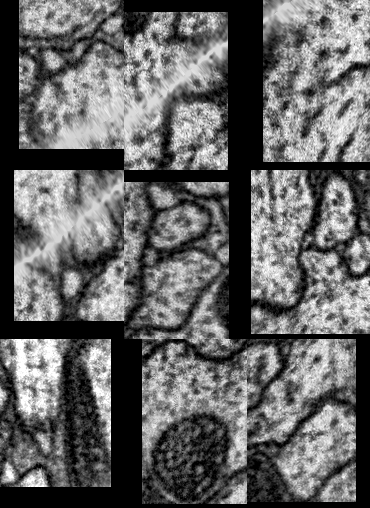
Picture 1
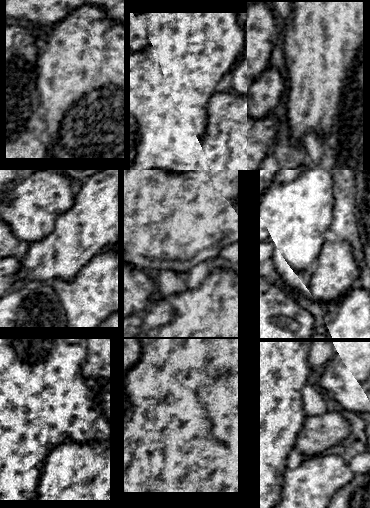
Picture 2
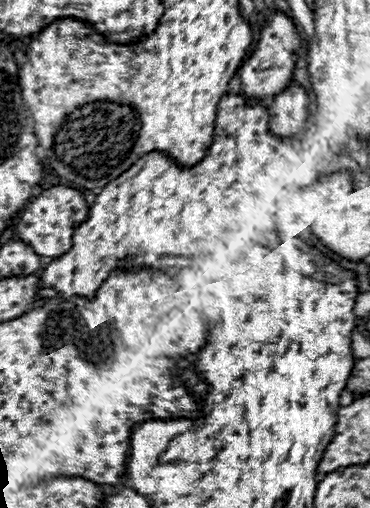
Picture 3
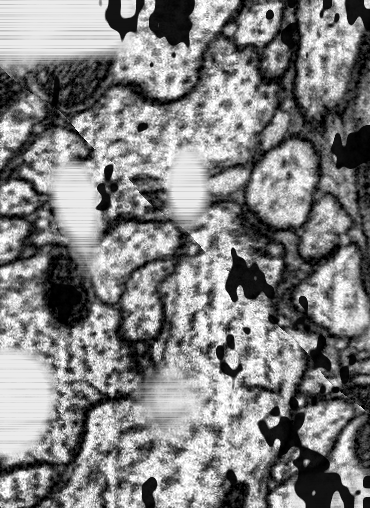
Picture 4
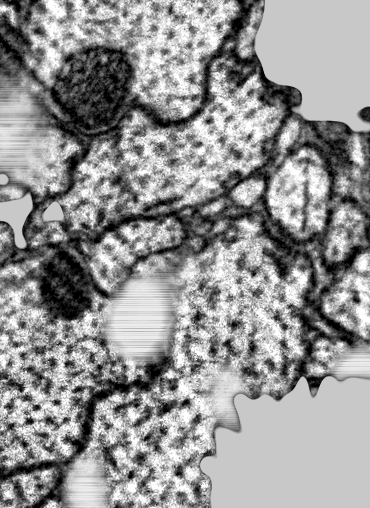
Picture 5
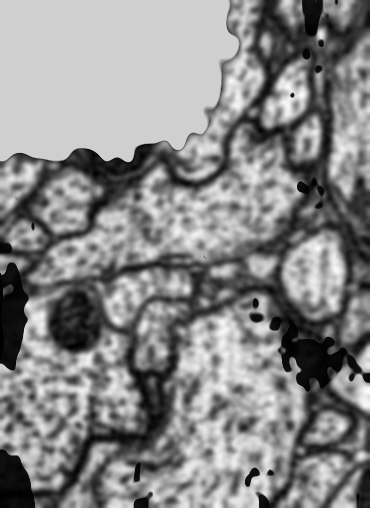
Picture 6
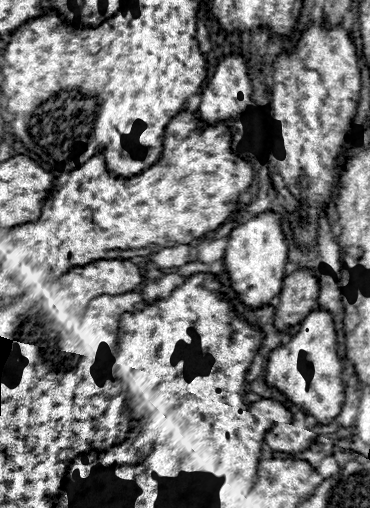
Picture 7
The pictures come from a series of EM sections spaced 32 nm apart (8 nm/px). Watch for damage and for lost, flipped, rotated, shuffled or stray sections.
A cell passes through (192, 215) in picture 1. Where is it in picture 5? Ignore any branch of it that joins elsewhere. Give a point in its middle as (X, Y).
(328, 355)

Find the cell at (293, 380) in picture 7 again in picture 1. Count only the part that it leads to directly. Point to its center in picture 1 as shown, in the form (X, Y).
(114, 302)

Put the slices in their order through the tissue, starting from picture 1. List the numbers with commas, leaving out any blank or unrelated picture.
1, 2, 3, 4, 5, 6, 7

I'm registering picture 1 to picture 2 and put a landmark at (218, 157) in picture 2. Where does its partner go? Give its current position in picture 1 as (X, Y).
(317, 306)

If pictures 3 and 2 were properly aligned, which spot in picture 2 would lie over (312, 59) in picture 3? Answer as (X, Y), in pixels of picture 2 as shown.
(287, 50)

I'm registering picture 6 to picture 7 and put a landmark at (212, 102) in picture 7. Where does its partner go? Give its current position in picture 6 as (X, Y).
(269, 114)

